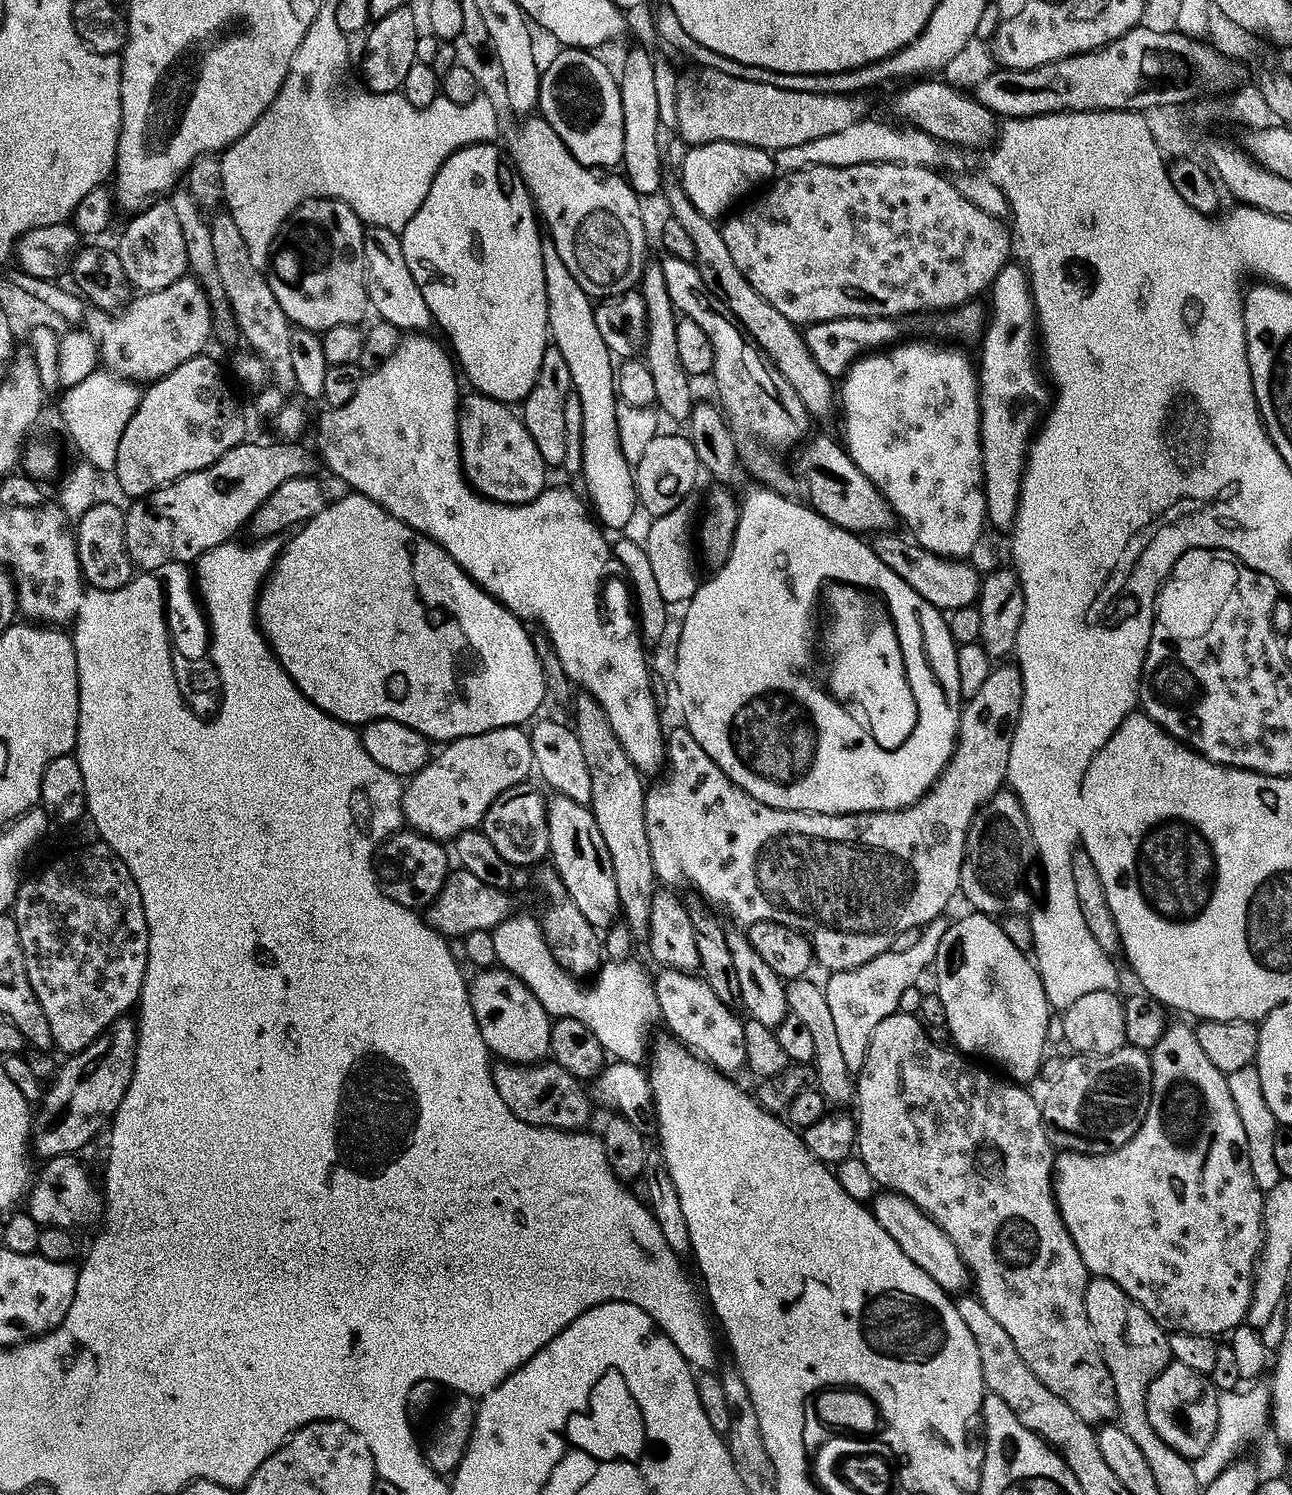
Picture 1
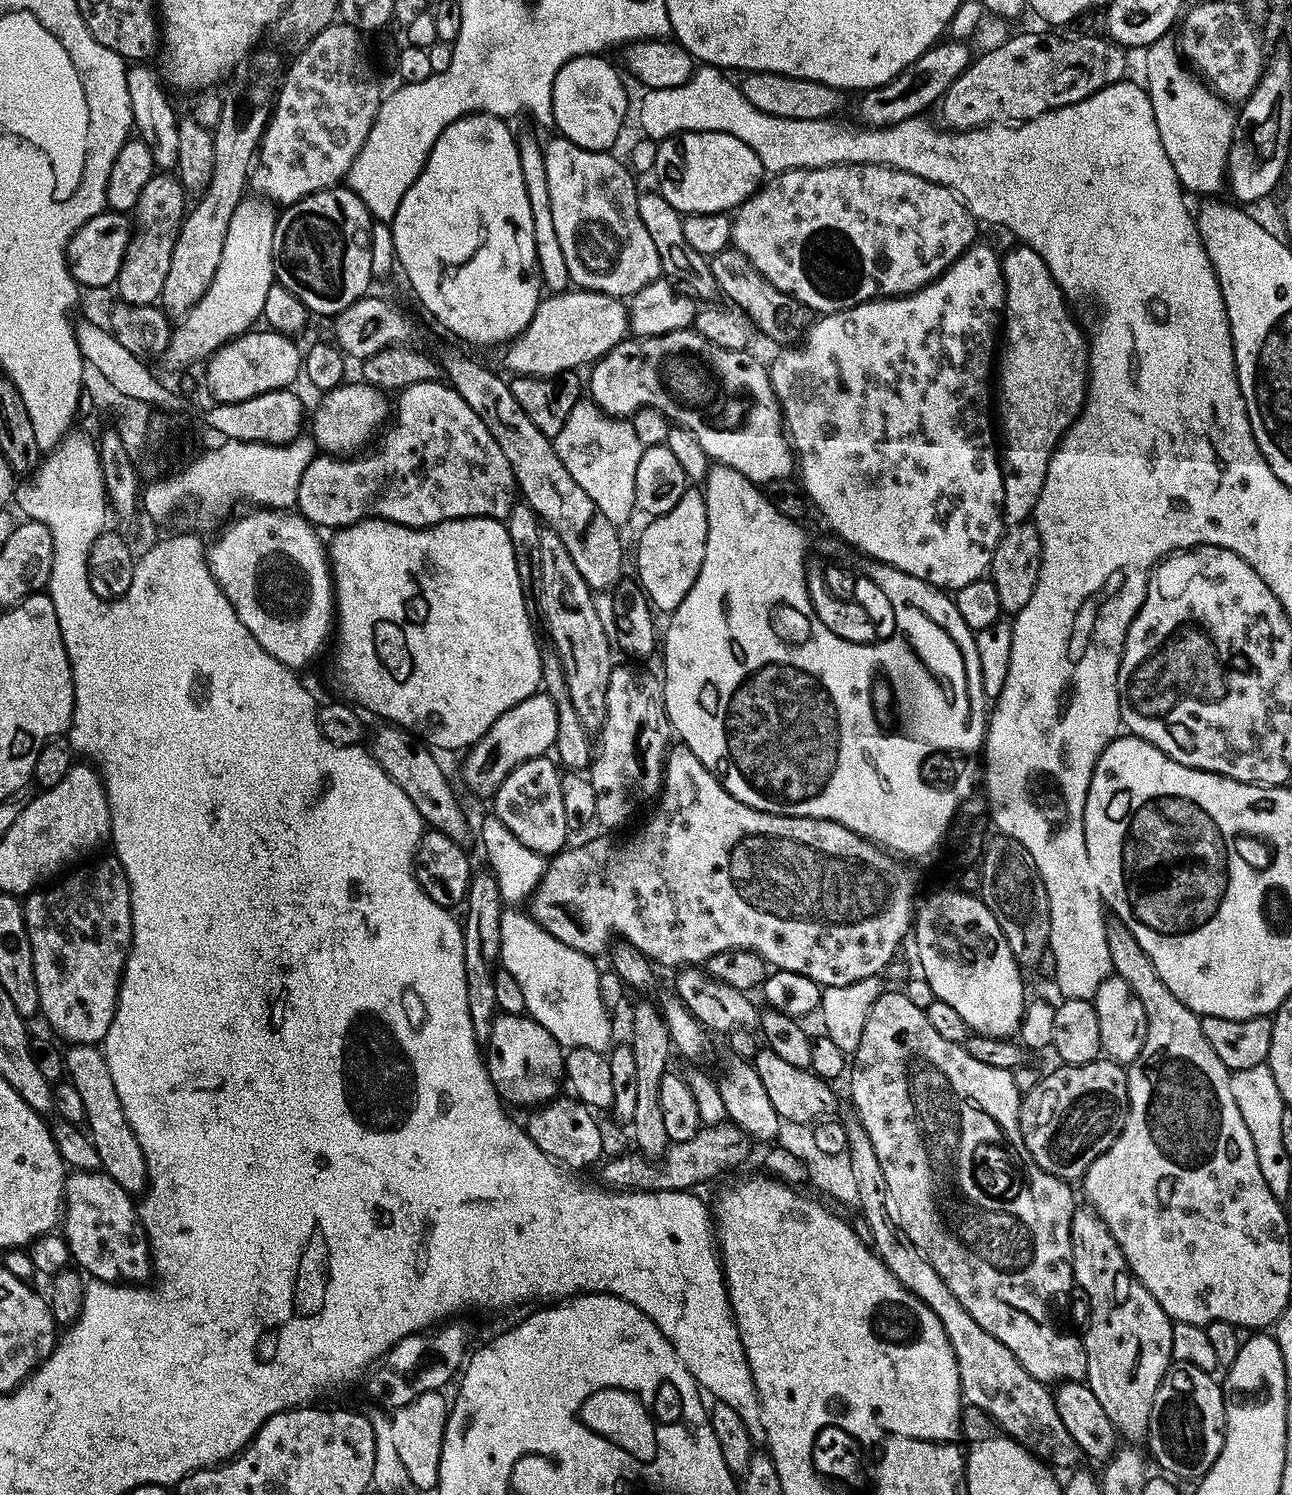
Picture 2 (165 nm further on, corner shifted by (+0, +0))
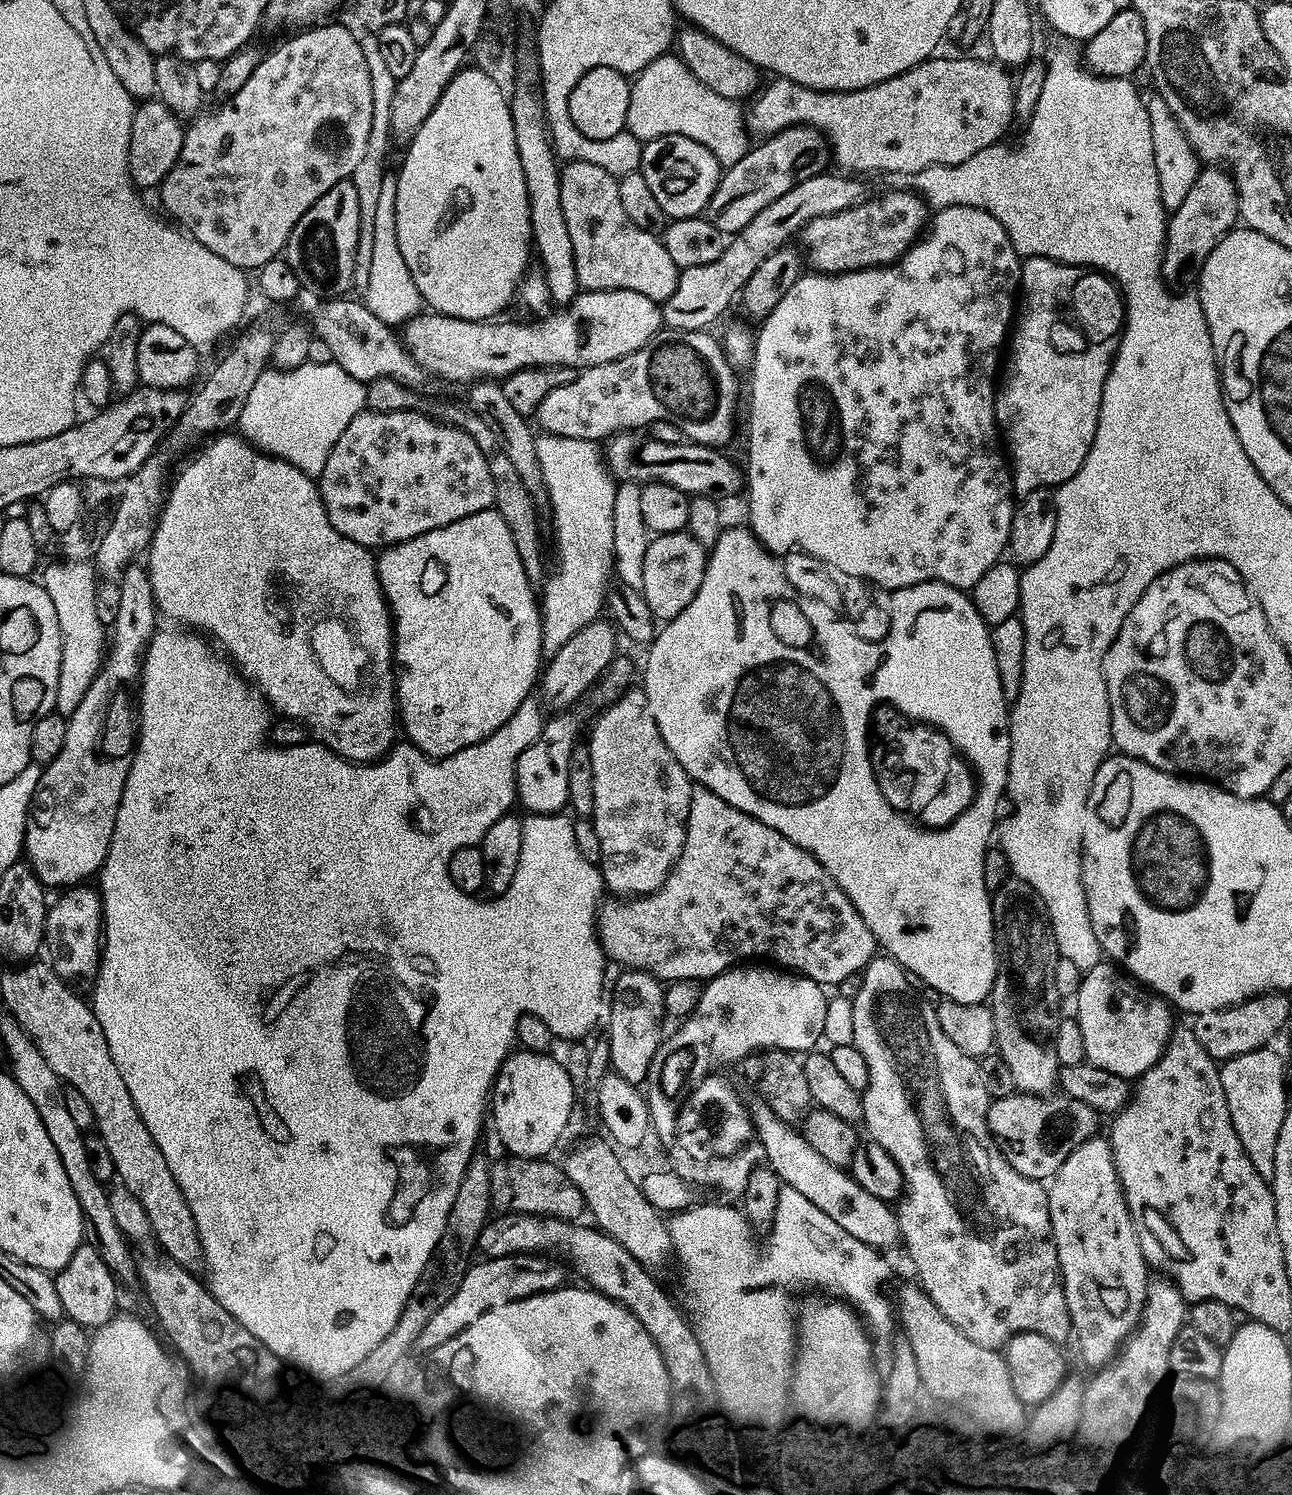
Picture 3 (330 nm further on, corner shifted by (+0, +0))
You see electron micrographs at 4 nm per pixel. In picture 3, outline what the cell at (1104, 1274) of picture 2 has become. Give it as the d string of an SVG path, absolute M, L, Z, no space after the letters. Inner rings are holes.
M1091 1136L1082 1142L1082 1146L1075 1148L1046 1188L1052 1240L1056 1243L1056 1257L1060 1263L1060 1279L1064 1282L1064 1297L1072 1331L1080 1347L1081 1358L1092 1370L1103 1368L1140 1323L1150 1283L1150 1266L1144 1260L1142 1246L1138 1246L1138 1234L1134 1230L1134 1222L1128 1213L1124 1191L1114 1166L1112 1145L1102 1136Z

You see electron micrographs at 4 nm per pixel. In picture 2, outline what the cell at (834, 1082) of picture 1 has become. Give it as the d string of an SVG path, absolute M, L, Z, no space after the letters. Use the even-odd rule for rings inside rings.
M855 1118L843 1121L842 1127L848 1139L846 1153L851 1169L854 1170L855 1184L858 1185L858 1208L864 1211L864 1224L872 1235L871 1247L888 1267L890 1274L894 1274L894 1278L898 1278L906 1290L913 1292L922 1303L930 1306L930 1310L934 1310L934 1314L938 1314L938 1322L942 1322L958 1362L963 1403L988 1413L992 1423L1001 1432L1017 1440L1049 1465L1057 1469L1075 1469L1081 1463L1082 1453L1059 1417L1053 1393L1039 1380L1035 1380L1020 1365L1018 1358L1014 1358L1014 1354L1006 1350L998 1338L994 1338L994 1334L986 1334L986 1330L982 1330L982 1326L978 1326L978 1322L966 1314L962 1302L950 1294L950 1286L938 1278L938 1270L934 1270L928 1259L913 1244L908 1243L908 1235L894 1222L888 1209L890 1186L886 1186L886 1174L882 1174L882 1166L878 1166L878 1154L874 1154L870 1134L866 1134L862 1122Z

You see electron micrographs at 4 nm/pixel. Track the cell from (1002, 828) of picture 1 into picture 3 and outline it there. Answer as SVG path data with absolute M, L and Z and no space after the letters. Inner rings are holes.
M1008 878L1004 881L996 892L991 893L992 898L992 925L996 931L996 977L994 978L994 986L992 987L992 995L990 997L990 1007L994 1014L994 1030L996 1031L995 1047L998 1049L998 1055L1004 1060L1006 1067L1010 1068L1010 1075L1013 1079L1015 1087L1021 1092L1029 1093L1033 1096L1043 1096L1051 1093L1057 1087L1057 1072L1061 1068L1061 1063L1056 1058L1056 1025L1058 1023L1058 1015L1056 1011L1060 1008L1060 988L1056 985L1056 960L1058 961L1058 953L1056 951L1056 939L1052 933L1052 923L1048 921L1048 911L1042 902L1042 898L1027 884L1026 881L1017 878Z

